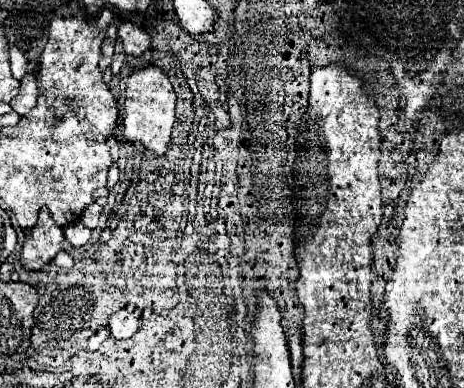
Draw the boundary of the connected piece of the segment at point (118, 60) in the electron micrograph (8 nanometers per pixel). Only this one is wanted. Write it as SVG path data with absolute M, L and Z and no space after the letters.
M120 39L116 41L116 53L114 53L114 57L112 57L112 65L110 65L110 69L112 69L112 73L114 75L118 75L120 73L120 69L122 69L122 65L124 65L124 49L122 49L122 43L120 43Z

